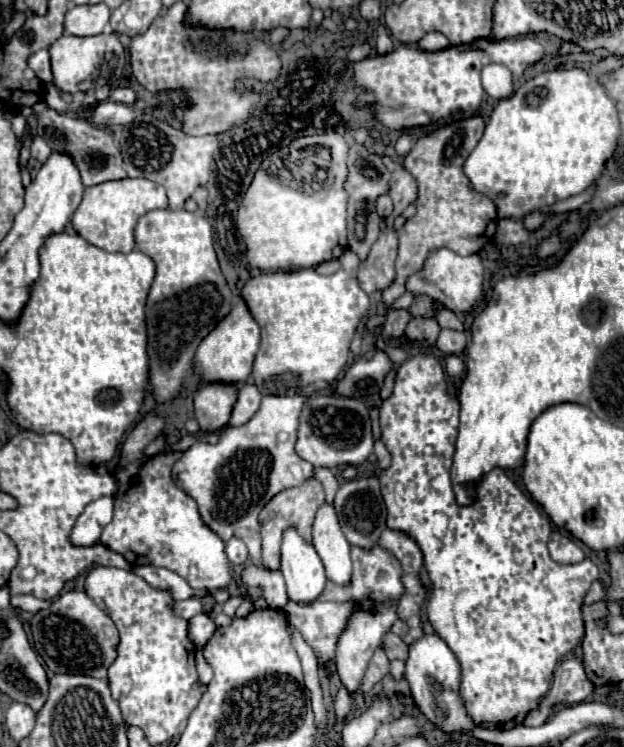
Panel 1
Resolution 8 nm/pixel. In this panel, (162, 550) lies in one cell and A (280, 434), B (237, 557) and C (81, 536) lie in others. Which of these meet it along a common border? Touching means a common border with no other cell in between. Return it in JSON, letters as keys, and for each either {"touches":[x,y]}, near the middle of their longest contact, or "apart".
{"A":{"touches":[195,501]},"B":{"touches":[228,557]},"C":{"touches":[110,521]}}

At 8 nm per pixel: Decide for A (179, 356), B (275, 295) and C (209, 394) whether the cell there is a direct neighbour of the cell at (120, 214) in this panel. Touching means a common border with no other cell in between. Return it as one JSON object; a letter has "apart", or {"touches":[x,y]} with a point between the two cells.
{"A":{"touches":[139,219]},"B":"apart","C":"apart"}

